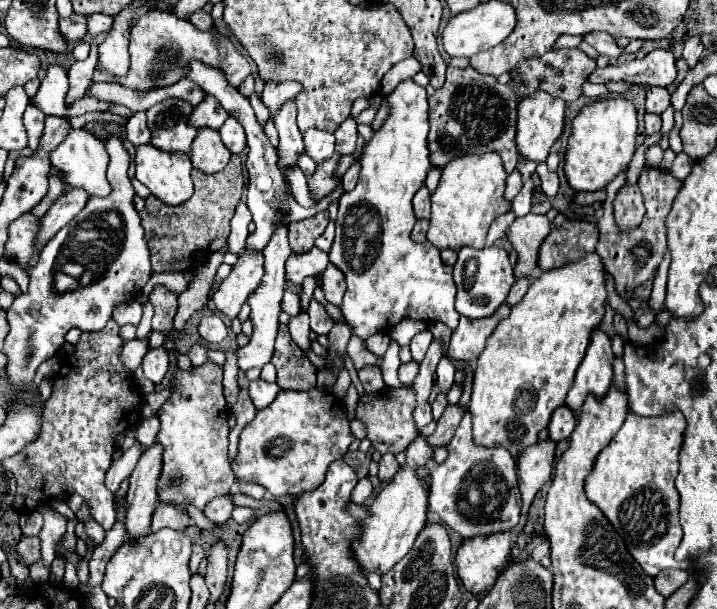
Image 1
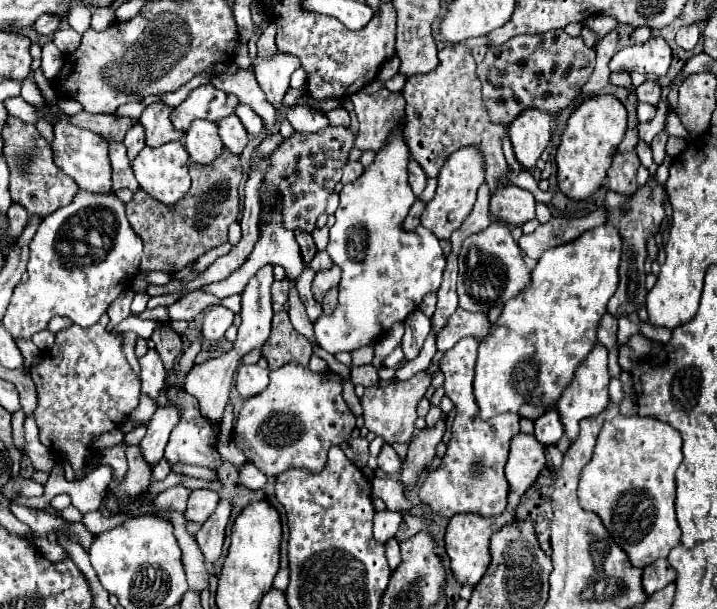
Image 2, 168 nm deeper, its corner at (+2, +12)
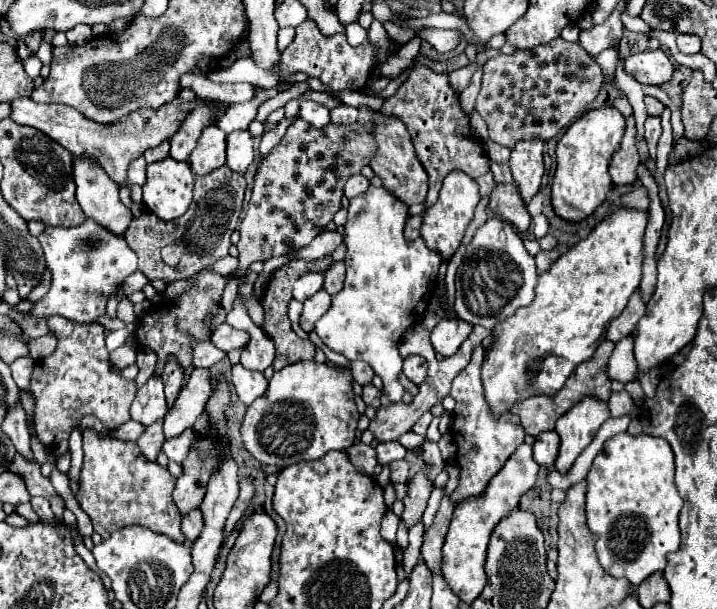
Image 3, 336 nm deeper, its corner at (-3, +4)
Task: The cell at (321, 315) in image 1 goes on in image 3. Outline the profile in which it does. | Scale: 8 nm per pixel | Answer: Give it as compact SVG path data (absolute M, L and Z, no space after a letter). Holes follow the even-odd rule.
M308 272L308 276L302 276L300 280L296 280L294 284L294 298L298 302L304 302L308 300L316 290L320 290L324 284L324 276L322 274L314 274L314 272Z

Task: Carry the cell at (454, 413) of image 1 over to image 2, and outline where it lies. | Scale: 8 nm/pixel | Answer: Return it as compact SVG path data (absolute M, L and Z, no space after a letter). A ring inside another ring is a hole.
M445 416L437 422L433 428L423 428L409 444L407 458L403 460L401 468L401 482L407 490L415 488L419 484L419 474L429 468L429 464L435 458L435 448L441 442L445 432Z

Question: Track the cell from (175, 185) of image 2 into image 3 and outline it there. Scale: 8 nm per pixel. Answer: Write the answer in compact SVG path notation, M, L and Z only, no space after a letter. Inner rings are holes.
M164 158L148 164L144 204L162 220L174 220L188 210L194 174L188 162Z

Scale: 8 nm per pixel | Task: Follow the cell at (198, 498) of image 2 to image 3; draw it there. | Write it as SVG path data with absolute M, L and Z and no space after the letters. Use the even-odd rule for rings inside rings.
M194 508L192 512L188 512L184 518L182 518L182 532L186 534L188 540L196 540L200 536L204 528L204 518L202 518L202 512L200 508Z

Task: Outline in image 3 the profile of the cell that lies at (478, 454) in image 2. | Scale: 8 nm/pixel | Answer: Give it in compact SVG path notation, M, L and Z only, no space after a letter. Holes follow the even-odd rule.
M482 344L474 348L470 364L454 378L452 382L452 398L456 400L454 408L454 442L458 446L456 452L456 462L460 466L460 476L458 476L458 486L452 492L450 500L454 506L462 504L468 498L482 496L490 484L490 480L502 470L504 462L514 454L514 450L524 442L524 428L520 424L520 418L514 412L508 412L508 416L502 416L496 420L484 400L484 390L482 390L482 380L480 380L480 366L484 360L484 348Z

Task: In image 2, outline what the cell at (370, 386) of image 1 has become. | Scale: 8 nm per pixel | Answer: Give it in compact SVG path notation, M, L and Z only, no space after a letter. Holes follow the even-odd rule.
M371 364L355 366L355 368L351 368L351 382L355 386L361 384L361 386L369 388L369 386L375 386L379 382L379 376L377 376L377 370Z

